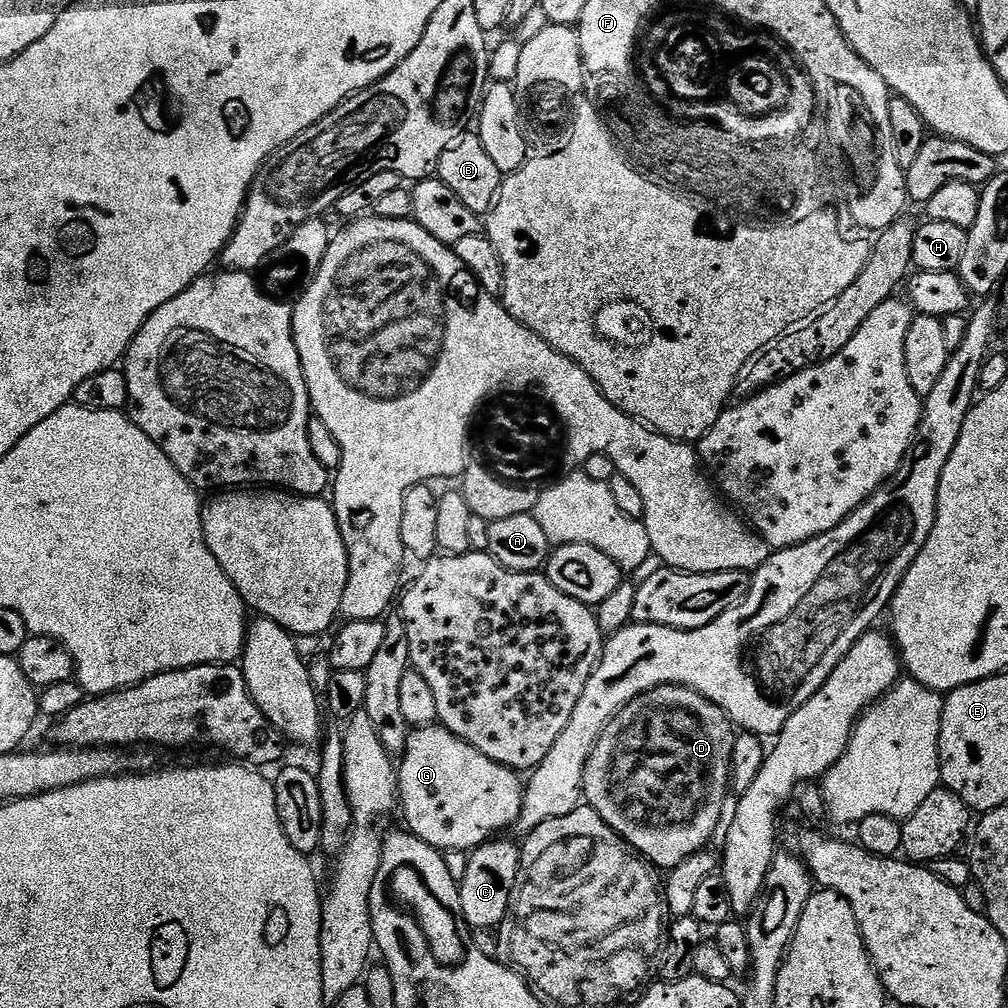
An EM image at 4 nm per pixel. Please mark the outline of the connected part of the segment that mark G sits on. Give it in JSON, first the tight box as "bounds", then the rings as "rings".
{"bounds":[398,723,525,852],"rings":[[[439,723],[429,724],[427,728],[412,728],[408,734],[406,750],[398,764],[400,777],[399,807],[404,808],[407,831],[422,842],[437,850],[463,852],[487,844],[503,828],[511,829],[520,816],[524,805],[525,781],[521,773],[507,768],[474,750],[466,741],[460,740],[450,730]]]}

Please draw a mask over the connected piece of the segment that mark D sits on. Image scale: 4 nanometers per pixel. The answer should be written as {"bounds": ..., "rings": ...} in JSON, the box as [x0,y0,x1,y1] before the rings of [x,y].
{"bounds":[583,684,737,870],"rings":[[[659,684],[654,690],[644,692],[638,698],[630,701],[617,716],[612,717],[612,721],[609,724],[604,726],[602,734],[598,738],[598,742],[594,746],[590,758],[586,762],[583,799],[586,801],[587,807],[593,808],[602,818],[602,822],[606,822],[606,826],[614,829],[649,864],[655,866],[657,869],[664,868],[663,870],[676,868],[686,858],[705,851],[709,847],[708,843],[711,842],[712,835],[716,832],[716,827],[720,824],[720,819],[722,819],[721,824],[725,819],[724,803],[727,802],[728,796],[730,797],[732,751],[734,750],[734,742],[737,735],[737,729],[734,727],[732,721],[728,719],[728,715],[718,706],[714,706],[714,702],[710,702],[702,694],[698,694],[694,690],[683,688],[677,684]]]}

